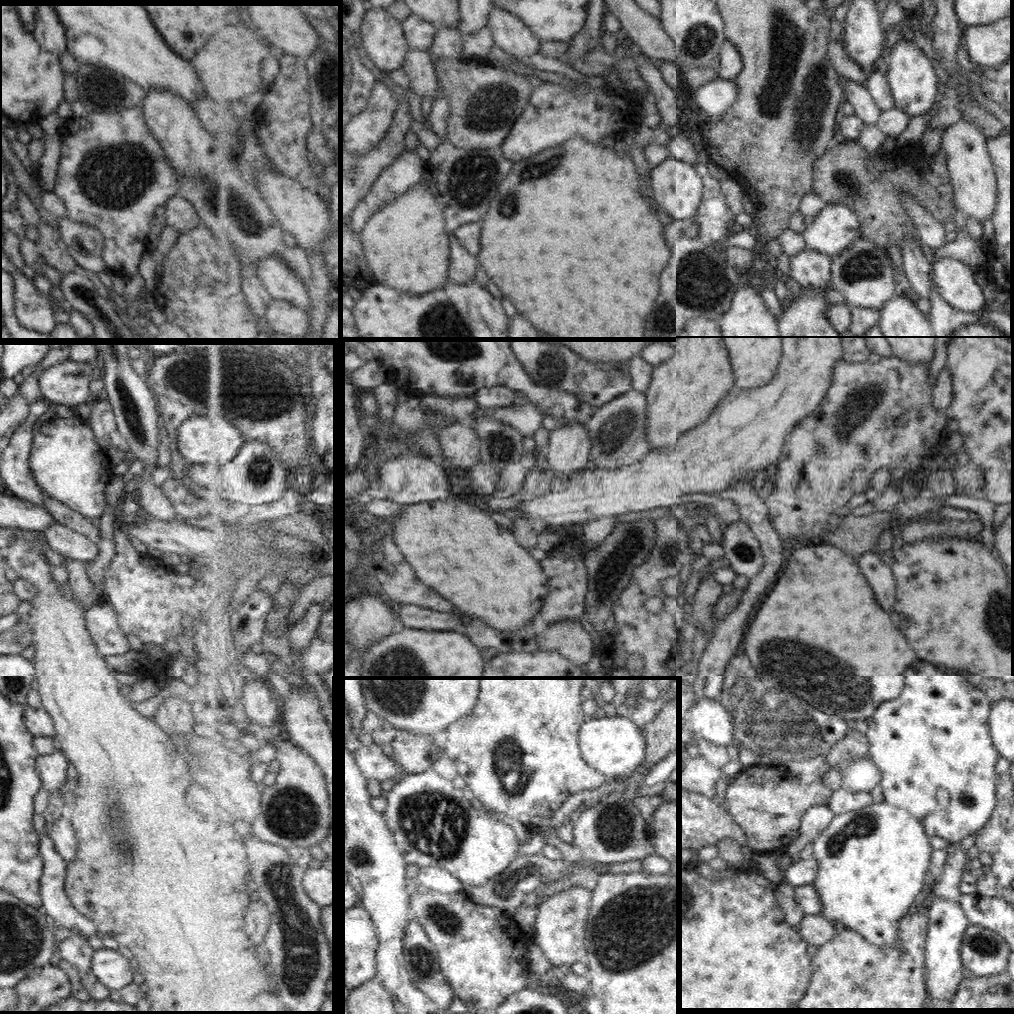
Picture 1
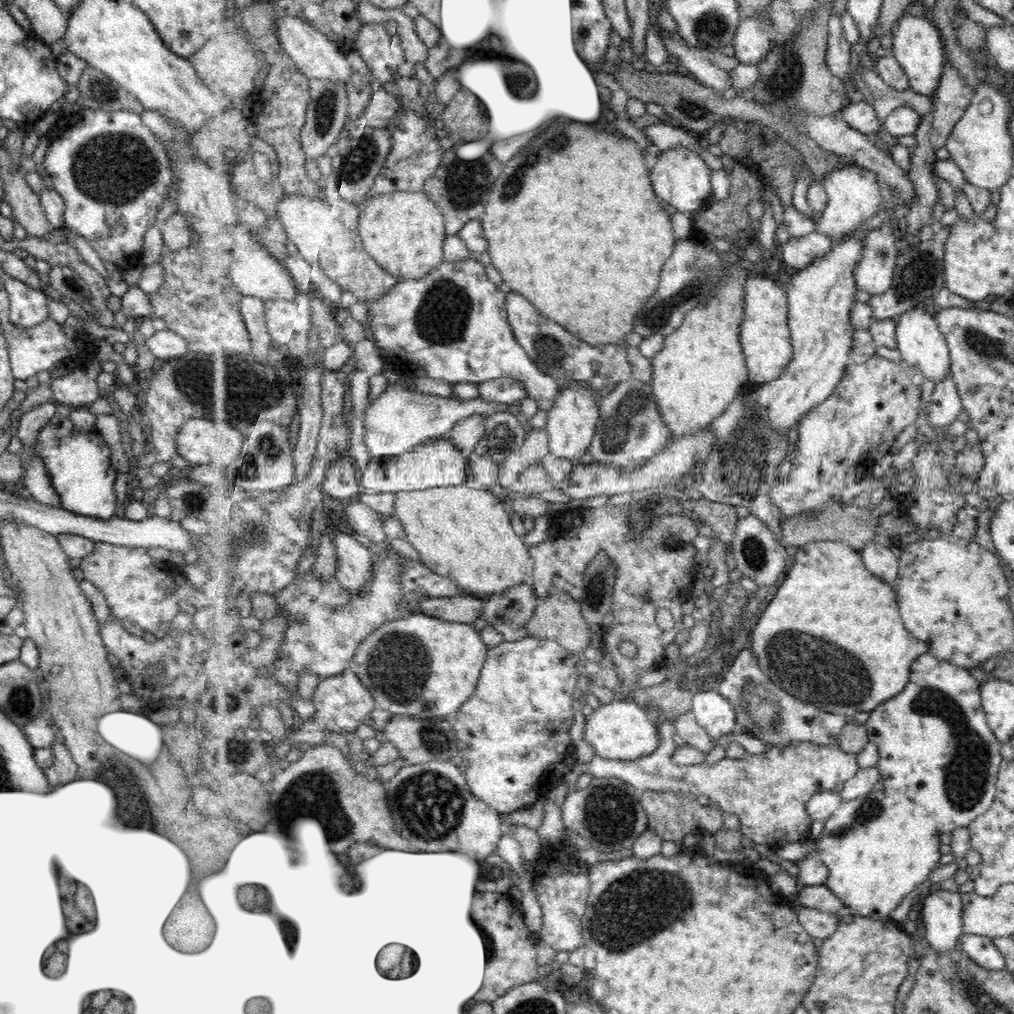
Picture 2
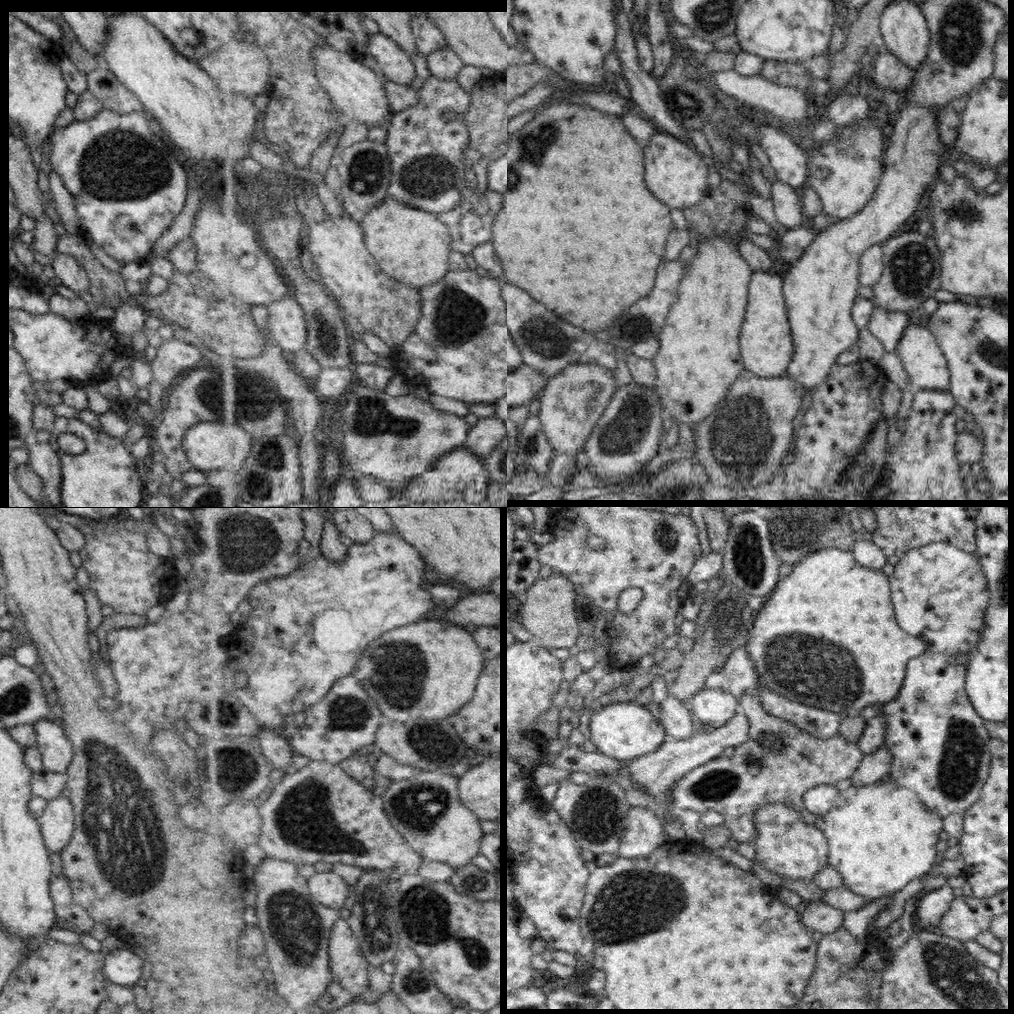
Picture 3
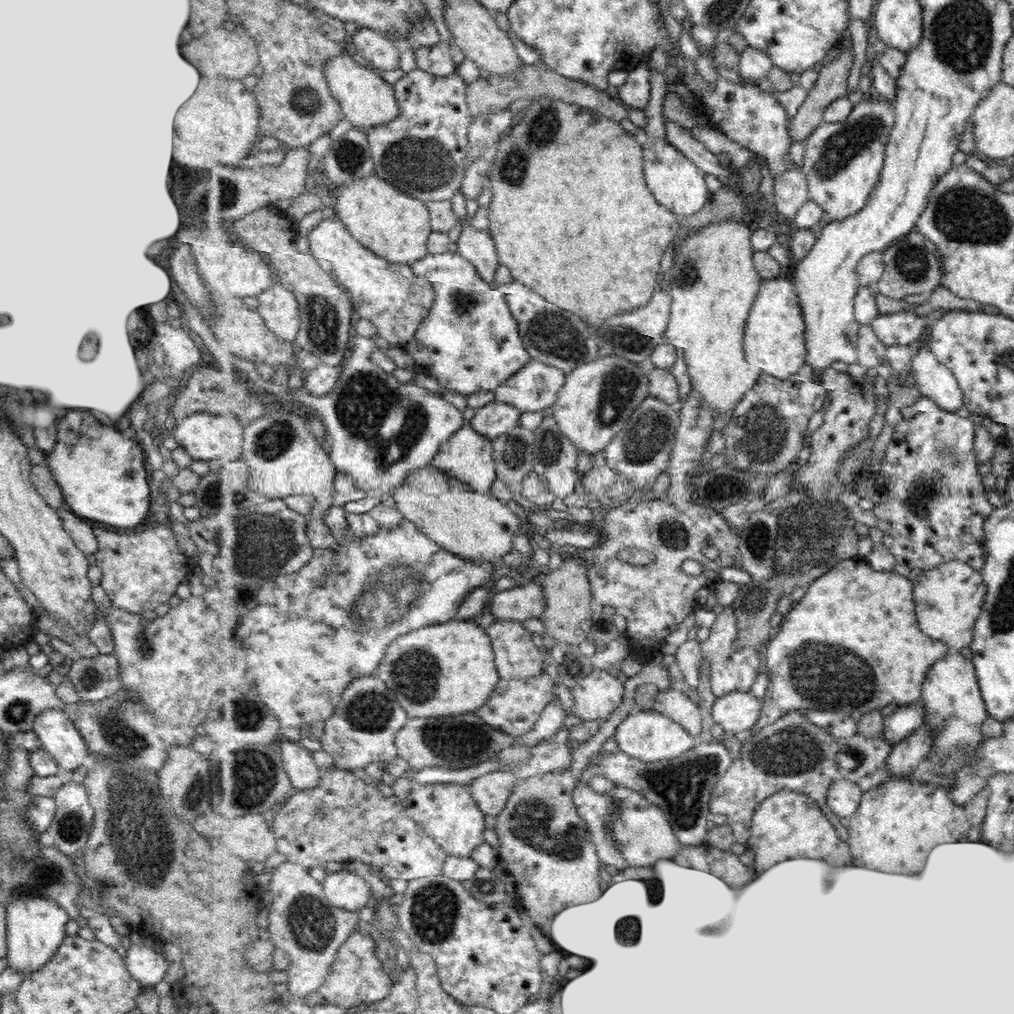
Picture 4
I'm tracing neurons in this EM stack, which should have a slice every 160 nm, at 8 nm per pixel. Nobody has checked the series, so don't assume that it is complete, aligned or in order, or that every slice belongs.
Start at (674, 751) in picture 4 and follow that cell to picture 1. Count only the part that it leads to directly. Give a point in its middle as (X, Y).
(615, 746)

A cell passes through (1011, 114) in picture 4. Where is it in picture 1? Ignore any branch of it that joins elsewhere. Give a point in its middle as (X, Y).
(973, 172)

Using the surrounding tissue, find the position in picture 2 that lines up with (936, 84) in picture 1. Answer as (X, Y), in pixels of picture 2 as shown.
(943, 79)

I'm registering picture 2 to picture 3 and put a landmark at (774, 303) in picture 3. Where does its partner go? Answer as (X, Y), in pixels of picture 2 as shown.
(782, 303)

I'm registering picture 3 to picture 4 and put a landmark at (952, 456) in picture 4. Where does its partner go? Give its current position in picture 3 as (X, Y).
(939, 447)

